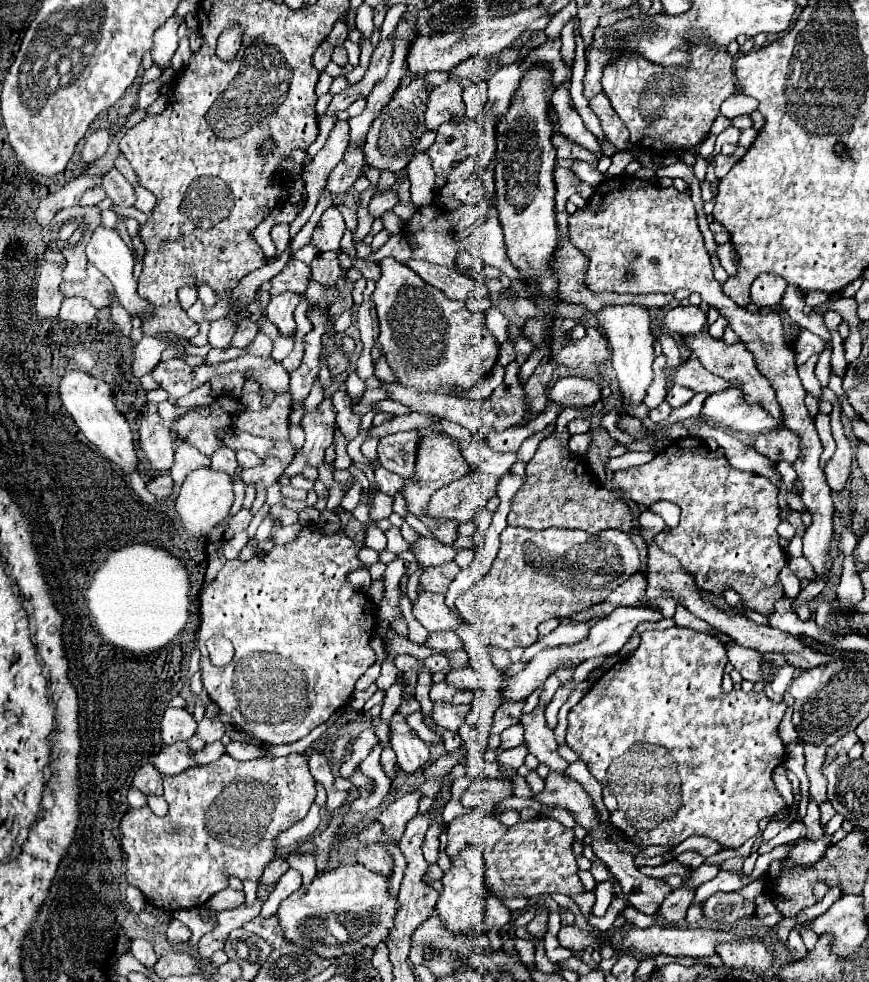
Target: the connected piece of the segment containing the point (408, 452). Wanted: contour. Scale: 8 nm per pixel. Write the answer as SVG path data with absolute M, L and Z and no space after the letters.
M416 430L396 432L380 438L378 442L380 466L402 478L412 478L414 462L416 462L416 446L418 446Z

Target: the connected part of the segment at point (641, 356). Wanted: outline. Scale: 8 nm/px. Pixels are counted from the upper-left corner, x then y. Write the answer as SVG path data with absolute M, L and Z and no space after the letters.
M610 306L598 312L598 326L604 330L604 336L612 350L612 366L618 374L622 404L628 404L630 408L638 408L646 396L648 386L652 384L652 362L654 362L654 350L652 350L652 330L650 330L650 318L646 308L642 306Z

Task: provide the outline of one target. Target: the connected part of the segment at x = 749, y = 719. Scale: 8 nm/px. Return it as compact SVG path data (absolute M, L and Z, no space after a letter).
M666 628L666 630L654 630L654 632L644 632L640 636L640 646L638 650L622 664L616 664L614 668L610 668L590 690L588 694L570 710L568 714L568 728L566 728L566 744L578 754L580 760L584 760L588 764L588 770L592 776L596 776L596 780L604 786L606 784L606 764L610 764L610 760L614 760L614 756L622 756L622 752L626 752L626 748L630 748L630 744L658 744L658 748L666 748L666 752L670 752L670 756L674 756L674 764L678 764L678 776L682 776L682 804L678 804L678 816L670 816L670 820L666 820L666 824L662 824L662 828L658 828L658 832L630 832L632 842L638 844L660 844L660 846L678 846L680 842L684 842L690 836L706 836L716 840L724 850L736 850L740 848L748 838L752 838L758 832L758 822L766 816L772 816L776 812L780 812L786 802L780 796L780 792L776 790L774 782L772 782L772 770L784 762L784 742L778 736L778 724L784 716L786 704L776 704L772 702L766 694L756 694L756 692L724 692L722 690L722 672L724 672L724 662L728 662L726 658L726 648L722 642L718 642L716 638L712 638L710 634L702 634L702 632L694 632L688 628Z

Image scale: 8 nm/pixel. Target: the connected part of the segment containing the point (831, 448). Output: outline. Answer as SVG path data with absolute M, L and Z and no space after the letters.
M818 414L814 423L823 446L823 452L820 458L820 468L824 470L827 462L836 450L836 443L831 433L830 416Z

